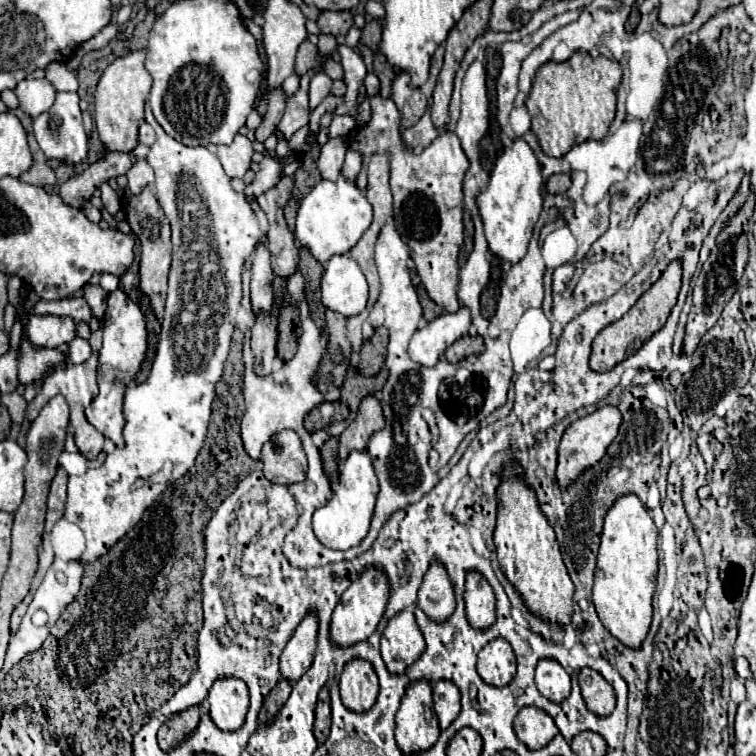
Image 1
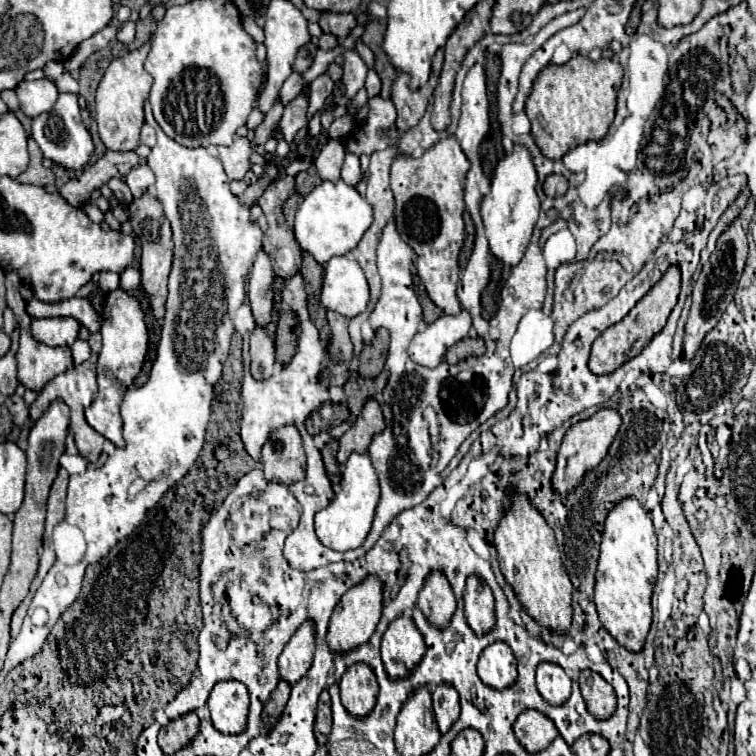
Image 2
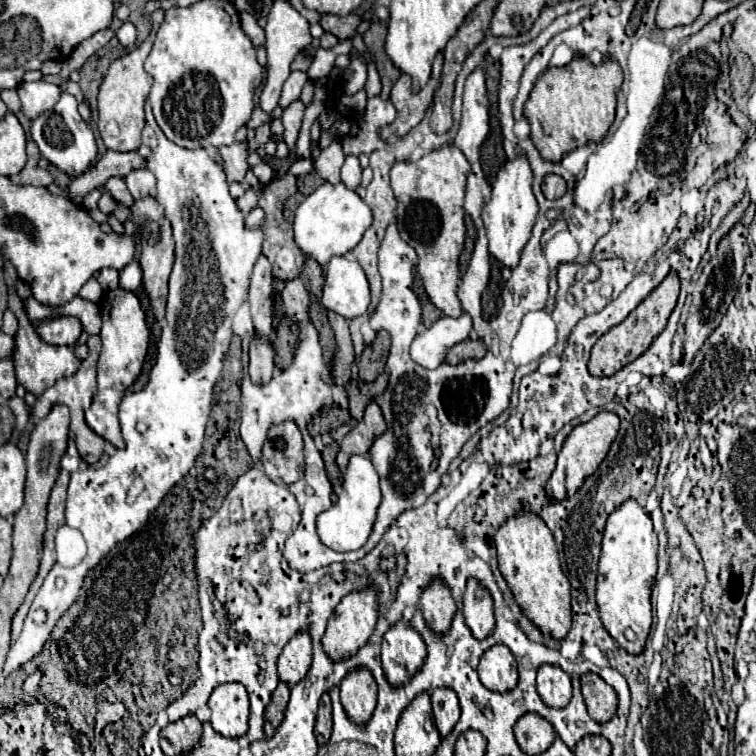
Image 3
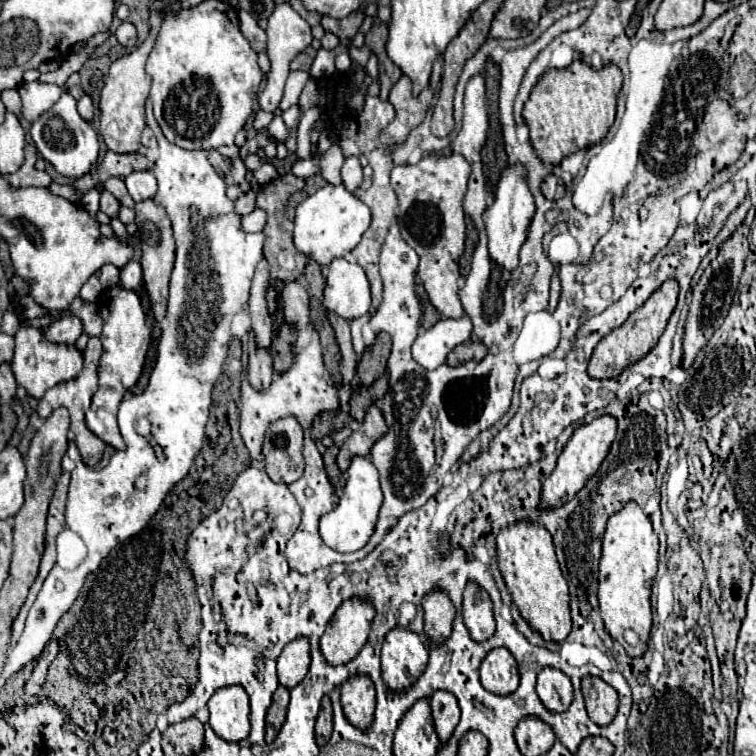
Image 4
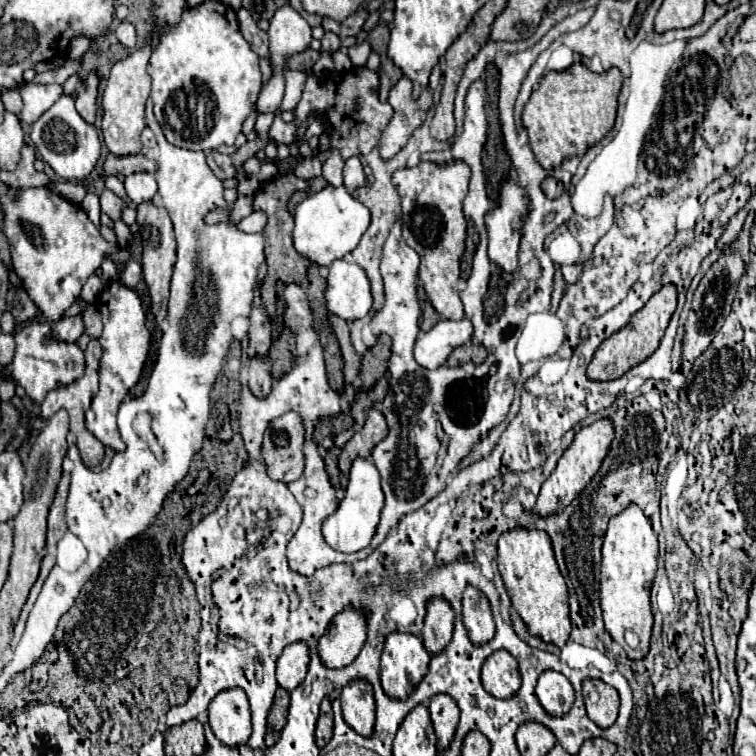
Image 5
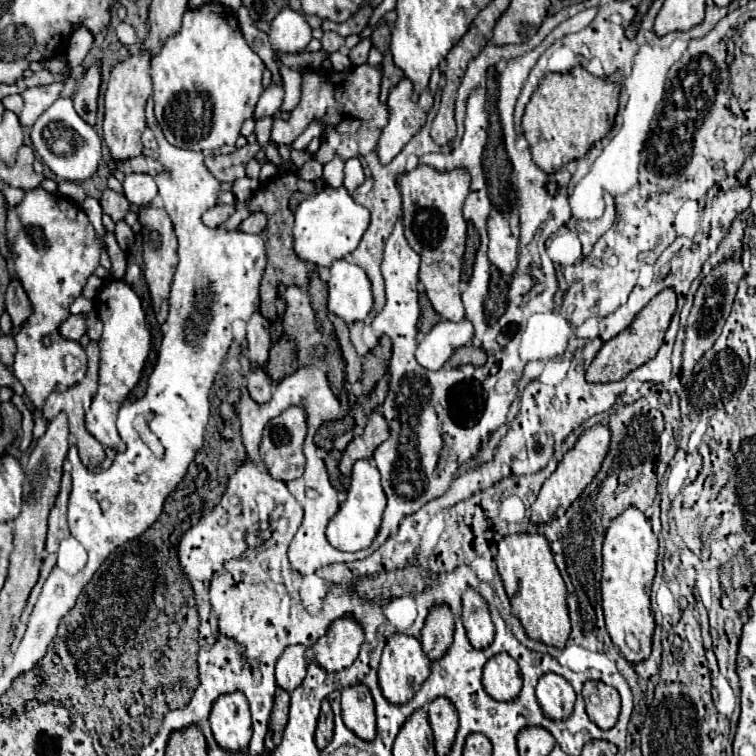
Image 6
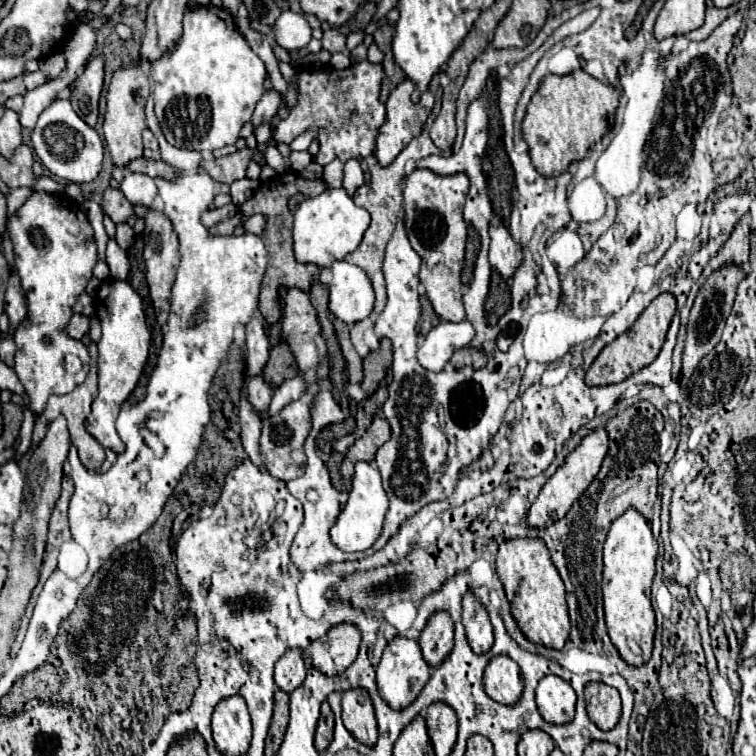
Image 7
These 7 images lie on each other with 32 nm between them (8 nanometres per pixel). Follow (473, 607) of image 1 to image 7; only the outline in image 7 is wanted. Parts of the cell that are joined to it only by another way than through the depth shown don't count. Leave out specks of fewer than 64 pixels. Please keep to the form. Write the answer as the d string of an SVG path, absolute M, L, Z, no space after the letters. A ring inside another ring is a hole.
M468 592L462 600L462 624L466 628L466 638L470 648L476 654L486 654L490 652L494 644L494 634L492 634L492 624L488 618L486 608L474 598L472 592Z

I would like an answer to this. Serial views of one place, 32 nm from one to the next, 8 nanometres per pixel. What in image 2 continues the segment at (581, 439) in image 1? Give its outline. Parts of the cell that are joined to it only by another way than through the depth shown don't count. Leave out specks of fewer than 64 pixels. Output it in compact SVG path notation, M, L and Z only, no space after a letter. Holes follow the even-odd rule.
M602 408L592 418L574 424L566 432L566 436L562 440L562 446L558 450L558 462L556 462L556 470L554 470L554 476L552 476L552 490L558 496L572 494L574 488L586 476L586 472L594 470L602 462L602 458L606 456L606 452L608 452L614 436L618 434L618 428L620 428L620 414L616 410Z

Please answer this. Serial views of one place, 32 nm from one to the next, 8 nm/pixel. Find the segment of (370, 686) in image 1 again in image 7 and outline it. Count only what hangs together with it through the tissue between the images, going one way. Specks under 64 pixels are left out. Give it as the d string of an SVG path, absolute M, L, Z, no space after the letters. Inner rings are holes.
M348 690L342 694L342 720L346 730L362 744L374 746L378 740L378 726L374 708L364 690Z

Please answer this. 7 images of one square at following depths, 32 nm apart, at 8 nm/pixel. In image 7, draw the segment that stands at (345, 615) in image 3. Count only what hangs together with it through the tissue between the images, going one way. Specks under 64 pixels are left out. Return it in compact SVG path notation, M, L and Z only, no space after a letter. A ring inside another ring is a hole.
M340 624L328 630L322 640L314 640L304 652L310 658L310 666L326 676L342 674L358 654L360 632L350 624Z

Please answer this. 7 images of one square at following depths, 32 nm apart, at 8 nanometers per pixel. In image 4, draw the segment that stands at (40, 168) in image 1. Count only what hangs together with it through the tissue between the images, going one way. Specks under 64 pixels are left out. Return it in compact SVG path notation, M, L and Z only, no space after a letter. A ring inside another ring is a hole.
M26 144L24 148L24 162L22 166L14 172L14 174L6 174L4 178L14 186L14 188L22 188L22 186L50 186L50 176L46 172L40 172L34 168L36 164L36 146L34 144Z

